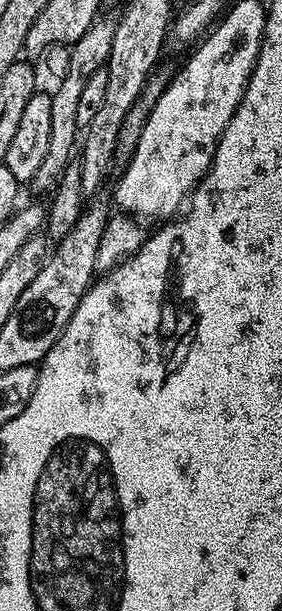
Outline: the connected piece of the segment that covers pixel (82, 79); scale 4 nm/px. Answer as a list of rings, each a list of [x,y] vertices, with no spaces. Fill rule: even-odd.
[[[98,18],[68,49],[69,69],[65,77],[57,84],[57,89],[51,92],[51,150],[47,158],[43,158],[43,166],[39,166],[35,178],[31,181],[31,188],[37,192],[48,193],[57,187],[57,181],[61,179],[63,170],[71,163],[72,154],[75,152],[75,145],[79,140],[79,129],[75,122],[75,114],[79,111],[79,98],[83,94],[83,86],[87,86],[87,78],[95,74],[95,70],[106,67],[111,54],[111,40],[115,38],[116,23],[111,19]]]

